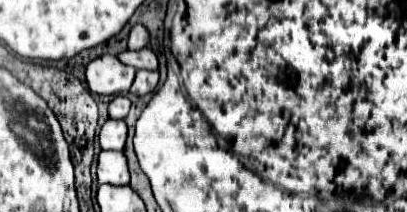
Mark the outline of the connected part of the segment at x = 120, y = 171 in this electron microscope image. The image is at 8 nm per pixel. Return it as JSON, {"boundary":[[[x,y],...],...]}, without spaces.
{"boundary":[[[101,151],[97,165],[99,183],[107,185],[129,185],[127,159],[123,151]]]}

